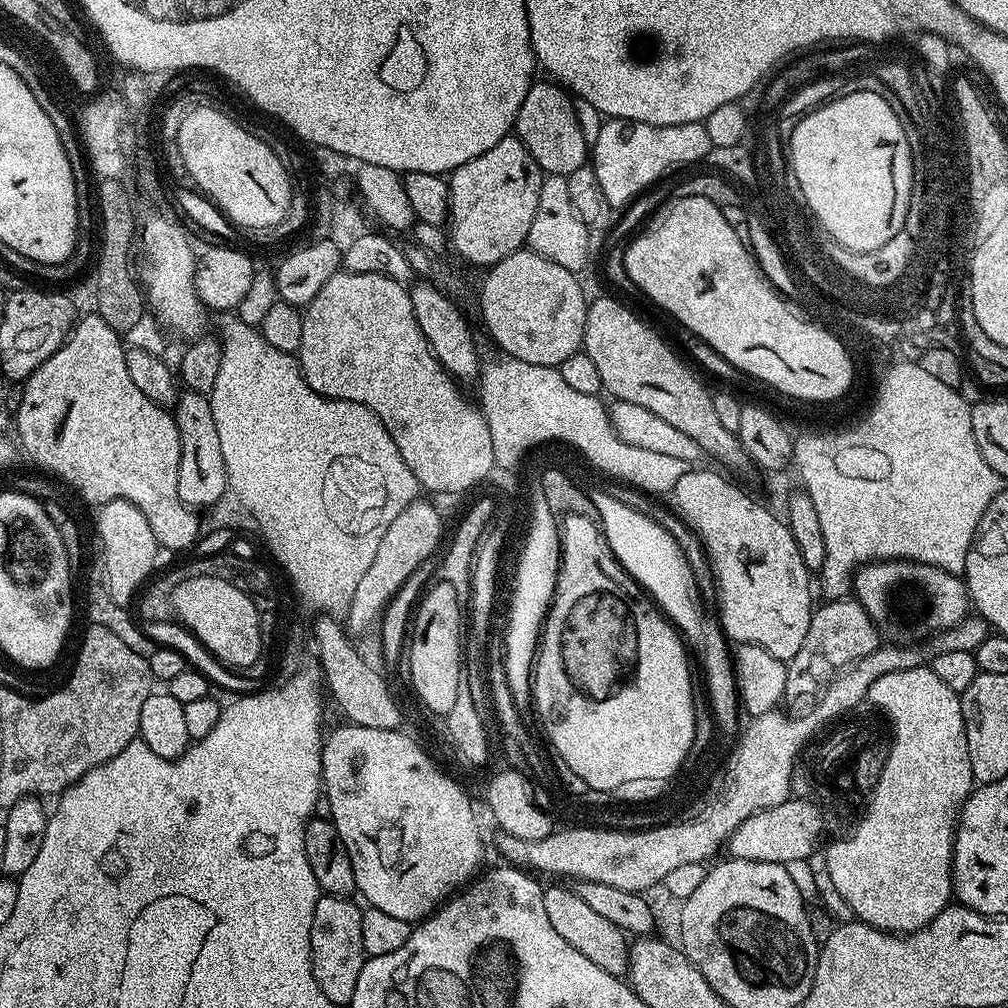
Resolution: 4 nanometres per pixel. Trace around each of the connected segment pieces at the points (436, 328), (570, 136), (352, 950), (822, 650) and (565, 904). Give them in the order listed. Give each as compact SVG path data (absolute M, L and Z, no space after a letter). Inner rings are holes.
M416 282L411 285L408 297L414 306L414 318L418 322L418 330L426 338L436 361L448 371L448 375L457 382L475 381L481 373L482 359L476 353L476 342L472 338L472 330L468 320L460 313L457 301L446 292L439 292L430 282Z
M533 83L526 98L522 98L514 134L524 143L526 150L530 150L534 162L538 162L547 175L572 178L589 159L590 140L584 137L584 128L576 117L573 97L559 83L547 83Z
M321 895L310 926L312 973L318 986L322 986L322 994L338 1006L346 1006L354 998L354 986L358 986L358 974L366 959L362 946L362 908L354 901L347 896Z
M832 598L832 601L821 607L819 605L813 611L810 627L806 630L805 641L802 642L802 650L798 650L798 654L787 661L788 673L782 704L789 713L807 713L818 693L837 673L847 669L853 662L866 658L866 654L874 654L874 650L882 645L881 634L866 614L865 608L854 598L840 599L844 598Z
M545 887L542 903L546 905L546 914L550 917L554 930L558 930L558 934L562 934L562 938L566 938L566 942L570 942L570 946L578 950L578 954L586 954L586 958L590 958L594 966L602 966L602 970L615 976L623 977L627 973L630 944L626 934L621 928L614 926L614 922L590 910L590 906L586 906L586 902L582 902L582 898L578 898L578 894L571 887Z

